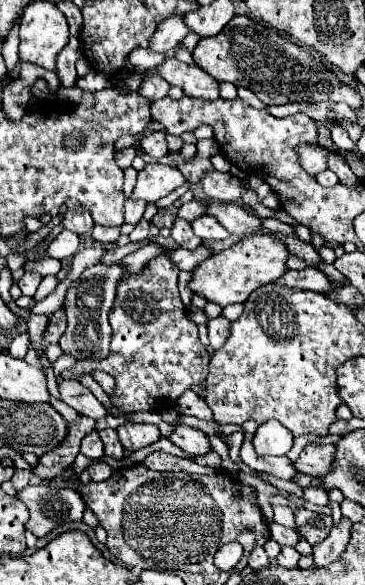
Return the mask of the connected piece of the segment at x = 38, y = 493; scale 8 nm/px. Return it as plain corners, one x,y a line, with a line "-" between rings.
45,485
25,487
17,497
27,505
31,517
27,529
35,537
45,537
49,531
63,523
83,519
85,503
73,489
53,489

